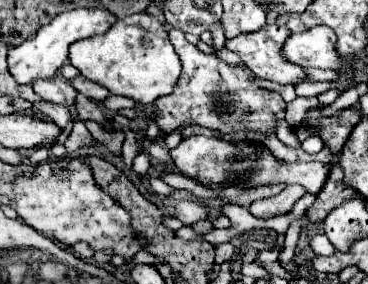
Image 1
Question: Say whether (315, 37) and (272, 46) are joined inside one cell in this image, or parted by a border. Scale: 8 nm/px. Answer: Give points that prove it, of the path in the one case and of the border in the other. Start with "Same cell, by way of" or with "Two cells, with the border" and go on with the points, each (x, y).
Two cells, with the border (291, 33), (283, 47), (283, 57), (288, 62), (293, 62), (305, 68)

